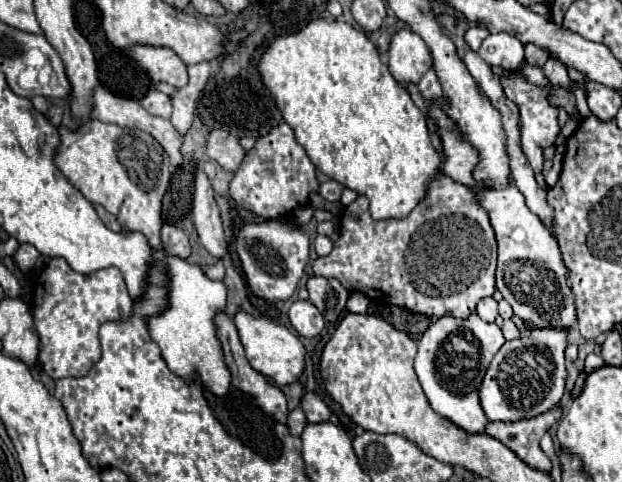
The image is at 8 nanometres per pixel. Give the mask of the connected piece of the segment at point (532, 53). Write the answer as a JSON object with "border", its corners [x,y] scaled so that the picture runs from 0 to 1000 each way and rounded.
{"border":[[[852,89],[846,91],[846,129],[855,137],[875,137],[881,124],[881,112],[876,104],[865,100],[862,93]]]}

